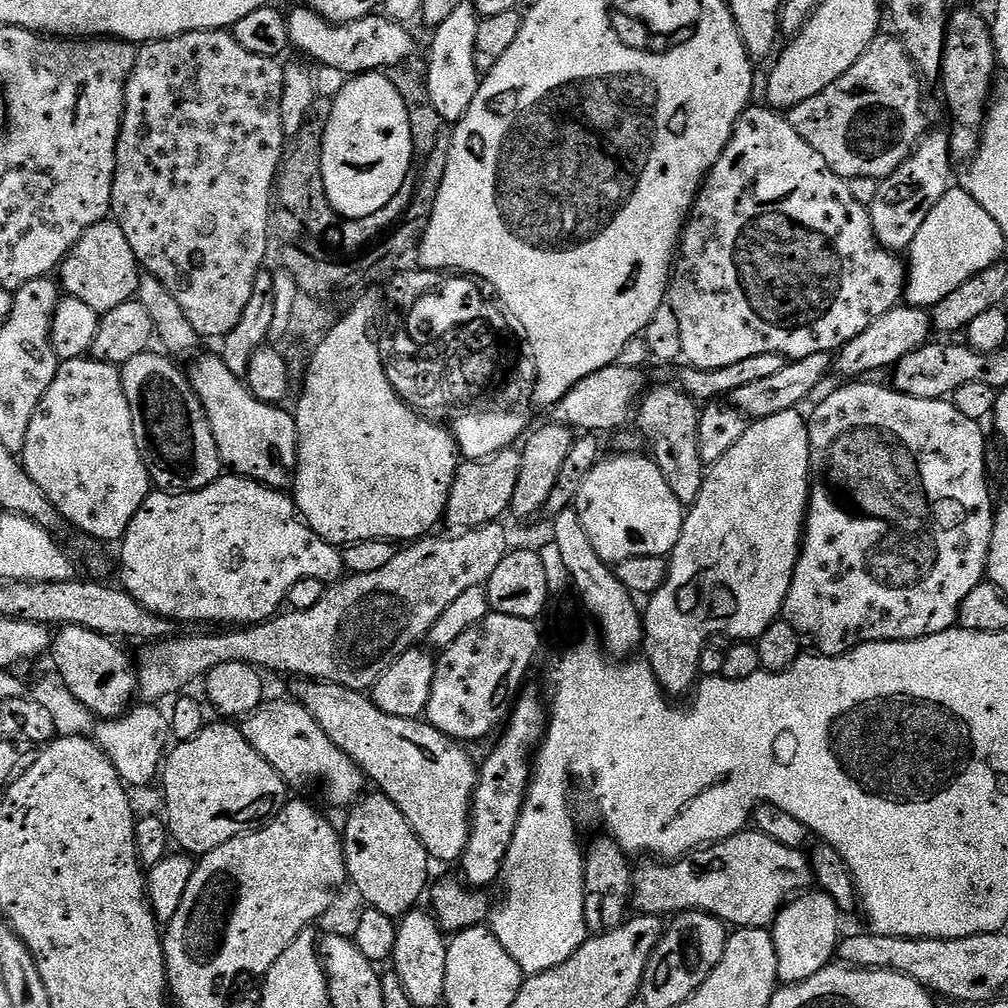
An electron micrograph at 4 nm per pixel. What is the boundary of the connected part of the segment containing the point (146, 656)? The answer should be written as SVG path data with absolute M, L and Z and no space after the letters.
M503 523L487 524L481 528L457 531L452 536L429 534L397 551L395 558L382 570L371 574L345 575L336 584L325 587L322 602L310 606L310 610L288 610L277 614L262 624L241 627L239 630L208 630L205 636L181 635L163 642L153 643L138 656L138 696L144 702L160 702L167 696L183 693L187 684L203 681L214 666L226 666L226 662L251 664L261 670L289 672L292 678L325 680L338 686L352 688L355 692L371 689L376 679L409 648L419 645L428 631L438 622L442 610L454 602L454 598L471 588L487 585L490 574L498 570L498 562L510 551L508 532Z

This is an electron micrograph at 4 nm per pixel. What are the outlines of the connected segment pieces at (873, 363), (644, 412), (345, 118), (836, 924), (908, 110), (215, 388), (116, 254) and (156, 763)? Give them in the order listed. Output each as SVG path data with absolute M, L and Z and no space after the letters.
M897 306L891 308L878 322L866 326L858 338L850 338L835 353L834 368L840 376L844 378L864 378L867 372L880 372L891 370L906 354L918 350L922 345L929 343L933 335L931 315L923 308L913 308L911 306Z
M649 387L638 401L634 412L635 423L640 423L638 432L652 447L651 459L655 460L658 470L662 470L662 478L666 478L666 486L674 490L678 502L689 508L702 494L702 482L706 465L698 454L698 426L700 425L701 409L697 401L687 396L679 387Z
M383 71L362 72L358 76L345 79L342 90L334 97L332 104L333 109L330 110L329 120L325 124L325 136L322 142L322 180L325 183L326 198L329 199L330 206L333 207L337 217L348 219L348 222L363 222L370 214L378 214L384 211L384 207L395 198L398 190L402 188L402 184L406 182L407 172L411 170L414 161L414 153L412 146L411 130L410 130L410 114L407 113L406 102L403 101L403 94L400 92L397 81L391 80L391 75L385 74Z
M819 890L805 891L781 908L770 925L778 958L776 978L781 985L797 984L806 978L814 978L814 974L833 963L842 939L840 919L842 913L834 898Z
M884 35L873 38L866 54L842 78L786 112L790 126L826 158L826 166L843 180L885 180L912 156L930 128L924 113L921 77L900 39Z
M219 355L204 356L190 371L192 389L206 410L221 465L237 476L247 476L269 488L293 487L298 462L296 417L287 407L255 400L241 377L230 374Z
M109 218L90 226L90 230L78 238L67 258L60 263L58 283L67 295L79 298L86 306L103 314L135 297L141 275L142 269L136 263L130 242L126 242L126 234L122 234L122 226Z
M156 706L133 707L115 720L101 719L94 733L94 739L103 752L108 755L108 761L118 770L120 779L133 789L144 788L152 779L159 777L162 765L169 751L172 725L169 717L159 712Z

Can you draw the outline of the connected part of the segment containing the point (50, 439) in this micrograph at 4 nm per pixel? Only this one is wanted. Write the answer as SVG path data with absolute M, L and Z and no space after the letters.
M91 358L63 361L54 374L54 382L50 382L50 390L42 394L34 418L30 418L22 463L26 474L38 482L42 494L46 494L67 523L69 520L96 540L123 540L134 514L138 514L142 502L146 502L150 477L134 438L134 418L122 386L120 368Z

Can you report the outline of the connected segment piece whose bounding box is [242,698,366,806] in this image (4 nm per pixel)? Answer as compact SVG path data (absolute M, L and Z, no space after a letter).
M295 699L272 700L255 708L249 716L243 717L242 731L246 742L278 770L278 774L289 785L321 784L324 796L332 804L352 806L365 795L366 777L364 771L318 726L318 722Z

